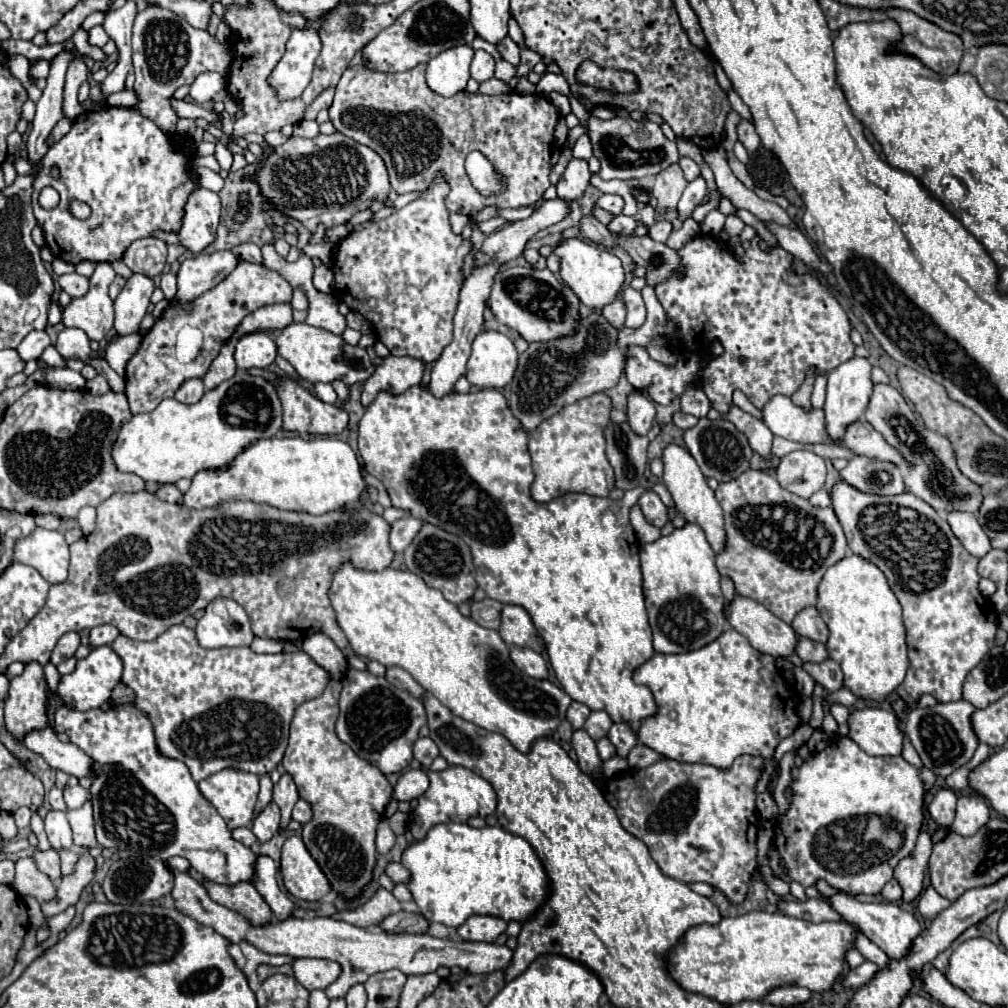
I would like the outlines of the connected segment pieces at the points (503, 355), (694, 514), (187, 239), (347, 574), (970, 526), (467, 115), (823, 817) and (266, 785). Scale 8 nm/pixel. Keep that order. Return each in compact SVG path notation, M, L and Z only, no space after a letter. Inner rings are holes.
M484 330L472 342L466 378L476 388L504 388L512 382L518 368L514 342L502 332Z
M668 444L662 452L662 462L664 462L664 484L666 488L670 490L672 498L674 498L674 504L676 508L680 510L680 514L692 522L692 524L698 524L704 534L706 534L706 540L710 542L712 550L716 554L724 552L726 548L726 530L724 530L724 514L722 514L722 508L714 496L714 490L706 484L704 480L704 474L700 470L700 466L694 462L692 454L688 452L688 448L684 446L678 446L678 444Z
M196 190L190 194L186 204L186 214L182 218L182 228L178 238L182 246L192 252L202 252L216 240L216 228L220 224L220 196L210 190Z
M346 560L332 576L330 602L336 612L338 626L358 656L376 660L384 666L404 668L416 682L420 682L424 690L432 692L456 716L484 730L506 736L520 752L528 752L536 738L550 736L564 720L566 710L572 704L572 698L550 680L534 680L524 676L512 664L510 648L496 630L482 628L472 618L462 616L456 604L448 602L438 590L426 586L426 582L410 570L386 568L382 572L366 572L354 568L352 562Z
M954 512L948 514L948 522L952 532L956 534L956 538L962 542L962 546L976 558L984 558L990 550L990 538L988 534L982 530L982 526L978 524L974 514L962 514L962 512Z
M366 64L348 66L336 86L336 96L330 106L330 122L338 132L354 138L360 144L370 146L382 156L392 180L392 188L398 194L412 192L412 190L424 192L432 186L438 174L442 174L446 184L450 184L450 194L444 200L450 212L462 212L470 216L472 212L484 206L520 208L520 206L536 204L550 186L548 162L552 154L554 128L560 118L558 108L540 94L518 94L518 92L500 94L500 96L458 92L456 96L444 98L428 88L424 80L424 70L426 70L424 64L418 64L416 68L400 74L370 70L366 68ZM474 150L482 152L492 162L496 174L504 184L502 192L484 196L472 186L464 168L464 160Z
M836 736L820 754L812 754L800 768L792 768L792 778L794 796L788 796L790 810L778 820L780 824L776 824L770 848L770 866L774 874L786 882L796 880L804 888L824 878L832 888L852 896L880 894L884 884L892 880L896 864L912 854L922 830L924 782L918 770L902 756L868 756L854 740ZM778 862L788 866L788 876L782 874Z
M264 774L260 778L260 794L258 794L258 802L256 802L254 814L258 816L270 802L272 802L272 780L270 780L268 774Z

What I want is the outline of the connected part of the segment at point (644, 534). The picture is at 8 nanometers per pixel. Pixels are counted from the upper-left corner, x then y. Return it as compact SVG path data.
M638 506L632 508L632 512L630 512L630 522L632 522L632 528L636 530L636 534L638 534L640 540L644 540L644 542L656 542L656 540L660 538L660 530L658 530L656 526L650 526L650 524L644 520L642 512L638 510Z

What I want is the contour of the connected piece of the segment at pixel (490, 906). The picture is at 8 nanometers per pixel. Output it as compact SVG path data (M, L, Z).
M454 822L438 824L428 832L422 842L412 842L404 850L402 864L412 872L408 888L424 918L428 922L440 922L450 928L462 926L472 914L498 916L506 922L526 922L550 898L550 880L534 848L522 836L516 836L500 826L472 828L468 824Z

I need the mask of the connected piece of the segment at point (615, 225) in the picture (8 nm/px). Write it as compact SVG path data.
M620 214L620 216L614 218L614 222L608 224L608 230L614 232L614 234L624 234L624 236L626 236L626 234L632 234L638 224L640 224L640 222L636 222L634 216L624 216L624 214Z

